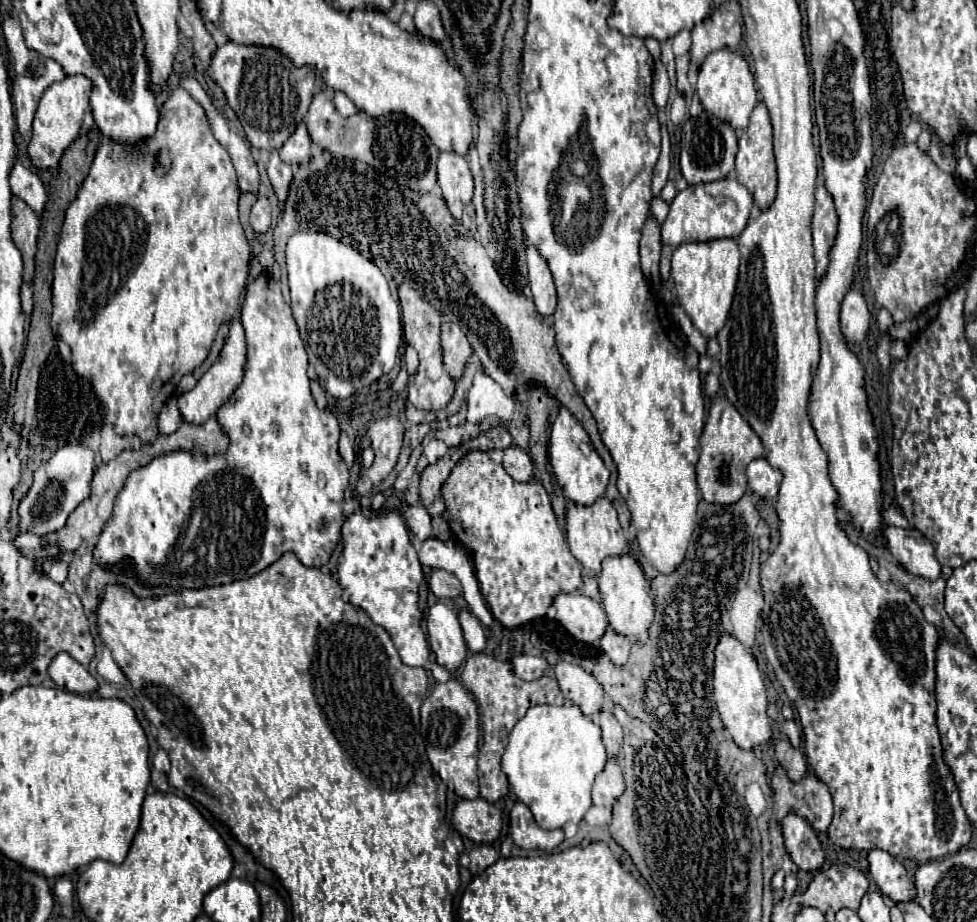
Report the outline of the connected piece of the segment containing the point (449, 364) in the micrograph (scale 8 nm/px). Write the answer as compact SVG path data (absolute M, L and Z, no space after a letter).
M446 321L442 325L442 349L444 349L444 365L446 371L460 379L464 375L464 367L468 365L468 359L474 355L474 349L470 347L462 327L458 323Z

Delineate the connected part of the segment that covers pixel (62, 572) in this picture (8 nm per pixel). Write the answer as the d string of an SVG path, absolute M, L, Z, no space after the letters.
M60 559L60 561L56 561L56 563L50 565L48 577L54 579L56 583L64 583L66 581L66 575L68 575L68 561L66 559Z

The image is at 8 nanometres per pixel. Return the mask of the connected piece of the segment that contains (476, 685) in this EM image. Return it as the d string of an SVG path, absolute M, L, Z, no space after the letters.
M470 655L464 663L462 681L464 681L466 689L472 691L472 695L478 699L481 730L484 731L484 743L482 743L478 753L479 794L488 803L494 803L508 793L508 779L500 769L500 761L502 761L502 755L506 751L506 743L508 743L508 735L510 735L512 727L522 719L522 715L530 707L546 705L546 703L548 705L562 705L564 697L562 697L562 691L558 687L558 681L550 675L544 675L542 679L530 681L530 683L522 681L514 675L508 675L508 677L504 677L504 675L500 675L500 677L474 675L474 655Z

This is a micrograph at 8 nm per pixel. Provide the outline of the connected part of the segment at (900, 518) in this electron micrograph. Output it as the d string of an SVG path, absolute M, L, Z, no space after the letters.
M894 507L884 509L884 511L882 511L882 517L884 517L884 521L886 521L888 525L892 525L892 527L902 527L902 529L910 527L910 523L906 521L906 517L904 517L898 509L894 509Z

